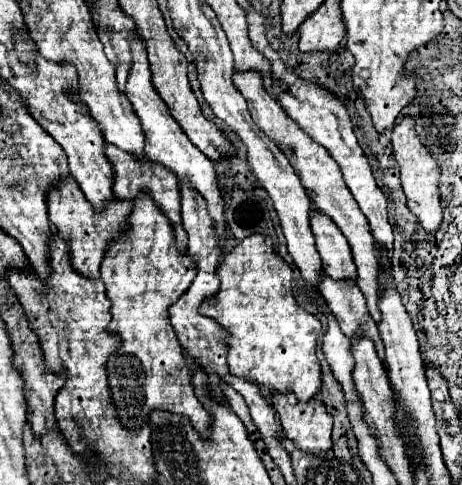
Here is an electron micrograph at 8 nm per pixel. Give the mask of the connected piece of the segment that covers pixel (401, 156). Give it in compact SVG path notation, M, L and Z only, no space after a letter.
M404 117L400 123L394 125L392 129L392 151L400 167L400 181L408 199L408 209L418 217L418 223L428 235L434 235L442 223L442 207L440 207L440 197L438 197L438 165L430 157L428 149L420 143L416 131L414 131L414 121L410 117Z

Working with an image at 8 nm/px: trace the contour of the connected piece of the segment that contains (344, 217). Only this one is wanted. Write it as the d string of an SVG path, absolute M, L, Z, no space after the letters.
M236 71L232 77L234 85L238 87L238 91L244 95L244 99L248 101L248 111L254 119L254 123L266 133L268 139L272 139L278 149L288 157L288 161L292 163L296 175L302 181L302 187L306 189L308 197L312 199L312 203L326 213L336 225L338 229L346 235L350 247L352 247L352 255L354 255L354 263L358 267L358 277L356 277L356 285L360 287L360 291L364 293L366 301L368 301L368 311L372 315L372 319L378 323L380 319L380 309L378 309L378 271L380 271L380 261L378 261L378 249L374 249L374 237L370 233L368 221L364 219L364 213L360 211L360 207L356 207L356 201L352 199L352 193L348 191L340 167L336 165L336 161L328 155L328 151L324 147L320 147L316 141L308 139L308 135L292 121L288 119L286 111L282 109L282 105L272 99L268 95L268 91L262 85L262 77L256 71Z

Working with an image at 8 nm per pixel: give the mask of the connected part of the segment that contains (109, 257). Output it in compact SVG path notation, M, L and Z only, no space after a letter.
M140 195L140 199L134 201L134 209L130 213L128 223L130 223L128 233L122 239L116 239L110 243L100 267L102 281L106 285L106 295L112 303L112 321L108 329L122 335L122 347L116 353L112 353L108 359L108 381L110 381L114 403L118 407L118 417L126 427L138 429L148 419L152 409L182 413L192 421L196 431L202 437L206 437L210 429L210 415L194 395L194 389L190 383L190 371L184 363L182 347L170 325L170 315L168 315L168 307L178 301L178 297L186 292L188 285L196 277L194 263L190 261L188 255L182 255L176 249L168 219L164 219L162 211L152 203L152 199L148 199L148 195Z

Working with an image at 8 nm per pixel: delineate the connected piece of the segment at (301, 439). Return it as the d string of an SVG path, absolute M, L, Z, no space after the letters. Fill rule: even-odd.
M274 393L272 407L280 417L284 435L304 453L324 453L332 447L332 417L320 397L298 401L292 393Z

